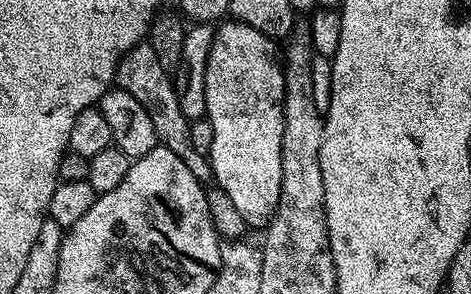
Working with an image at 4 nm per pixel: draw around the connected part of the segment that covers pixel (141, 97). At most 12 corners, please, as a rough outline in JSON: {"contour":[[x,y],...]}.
{"contour":[[148,41],[120,58],[114,83],[142,101],[157,144],[211,184],[173,76]]}

